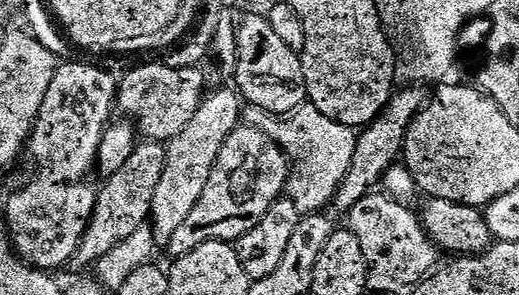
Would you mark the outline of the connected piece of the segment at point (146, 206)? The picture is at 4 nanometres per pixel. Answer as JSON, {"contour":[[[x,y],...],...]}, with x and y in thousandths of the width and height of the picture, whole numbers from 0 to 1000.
{"contour":[[[268,481],[254,532],[247,532],[247,549],[239,556],[239,573],[210,597],[198,617],[204,624],[195,624],[166,800],[158,807],[158,831],[143,861],[141,902],[179,908],[202,864],[216,858],[239,814],[254,803],[266,776],[283,766],[297,708],[301,634],[308,627],[308,600],[318,569],[320,498],[308,485]]]}

